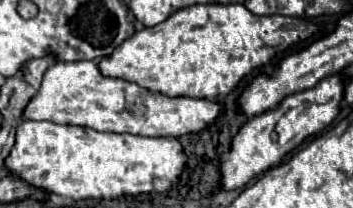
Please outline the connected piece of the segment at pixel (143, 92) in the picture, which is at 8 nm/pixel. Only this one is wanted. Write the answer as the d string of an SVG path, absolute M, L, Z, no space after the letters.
M54 61L34 99L24 107L26 119L46 119L58 125L82 125L96 131L132 133L144 137L180 137L196 133L216 121L222 107L208 99L166 97L128 83L104 77L96 61Z

